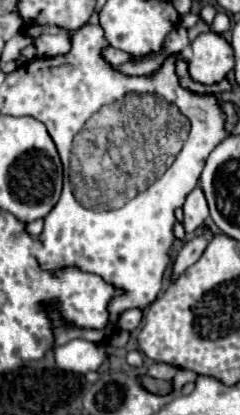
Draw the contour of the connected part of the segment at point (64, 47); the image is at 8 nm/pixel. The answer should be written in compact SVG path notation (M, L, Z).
M45 34L45 44L39 44L39 56L57 56L57 54L65 54L69 50L69 36L67 34Z

